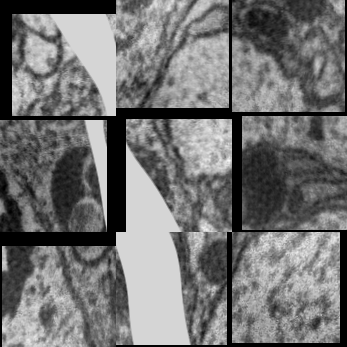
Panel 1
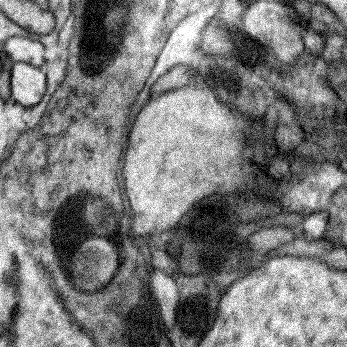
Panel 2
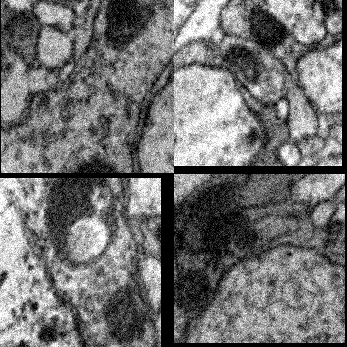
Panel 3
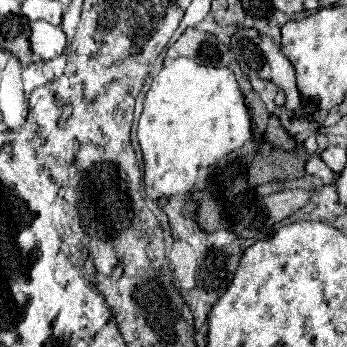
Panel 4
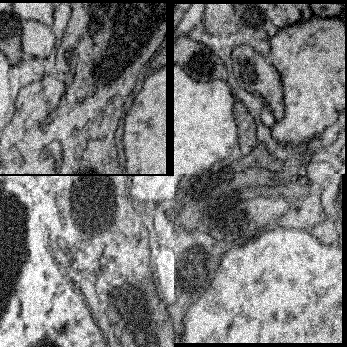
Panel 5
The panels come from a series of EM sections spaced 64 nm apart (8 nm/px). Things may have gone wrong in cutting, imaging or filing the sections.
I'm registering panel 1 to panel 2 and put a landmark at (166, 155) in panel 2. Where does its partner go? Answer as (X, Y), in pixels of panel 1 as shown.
(203, 97)

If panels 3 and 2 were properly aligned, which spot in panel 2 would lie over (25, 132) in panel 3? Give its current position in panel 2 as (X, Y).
(8, 171)

